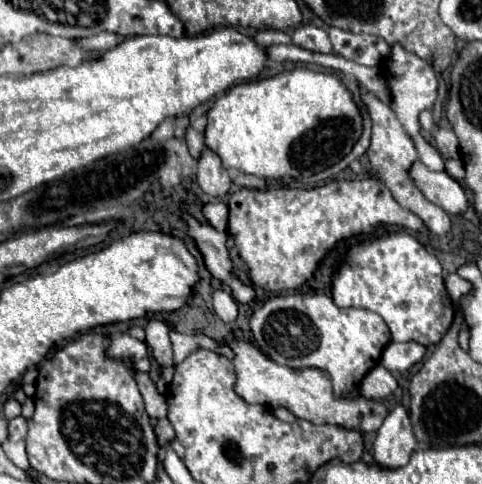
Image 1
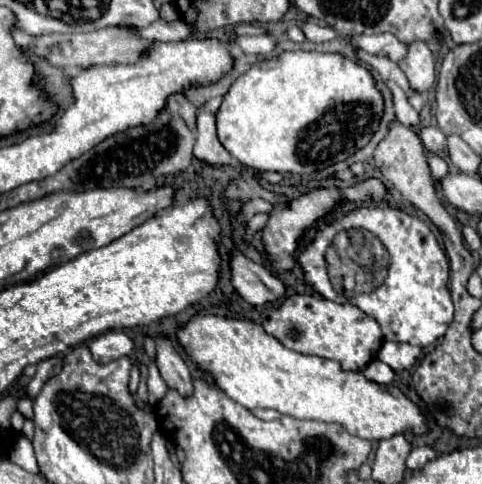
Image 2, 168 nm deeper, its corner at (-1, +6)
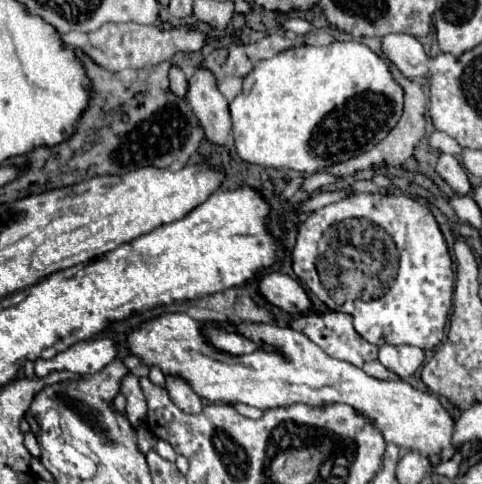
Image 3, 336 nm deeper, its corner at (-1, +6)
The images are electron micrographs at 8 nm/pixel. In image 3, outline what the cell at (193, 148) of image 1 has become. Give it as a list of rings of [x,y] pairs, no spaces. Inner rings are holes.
[[[178,66],[170,68],[170,92],[178,98],[186,98],[186,92],[188,92],[188,82]]]

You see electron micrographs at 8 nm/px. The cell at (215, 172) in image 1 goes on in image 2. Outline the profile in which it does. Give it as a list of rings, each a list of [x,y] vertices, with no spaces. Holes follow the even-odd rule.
[[[198,112],[196,128],[198,128],[196,134],[198,138],[194,144],[194,156],[202,162],[216,164],[216,166],[230,164],[232,154],[228,154],[228,150],[222,146],[216,134],[216,116],[210,112]]]

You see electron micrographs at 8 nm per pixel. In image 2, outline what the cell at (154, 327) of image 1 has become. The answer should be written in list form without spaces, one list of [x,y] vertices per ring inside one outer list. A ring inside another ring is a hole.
[[[156,336],[156,350],[158,350],[156,366],[160,370],[160,376],[168,384],[168,388],[176,390],[184,398],[192,396],[194,384],[192,384],[190,370],[188,370],[186,362],[182,360],[182,356],[174,350],[172,342],[166,340],[164,336]]]

